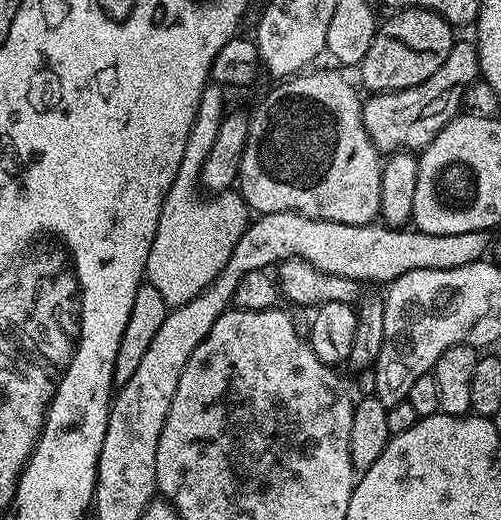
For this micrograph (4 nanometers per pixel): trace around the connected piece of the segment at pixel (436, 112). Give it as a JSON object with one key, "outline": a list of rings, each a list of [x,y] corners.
{"outline":[[[459,39],[454,49],[448,54],[444,66],[432,74],[432,78],[424,78],[420,86],[408,86],[395,92],[380,92],[365,97],[362,106],[362,121],[378,147],[379,153],[405,152],[427,148],[444,130],[449,120],[459,115],[462,99],[466,96],[466,87],[475,79],[479,79],[478,45]]]}

